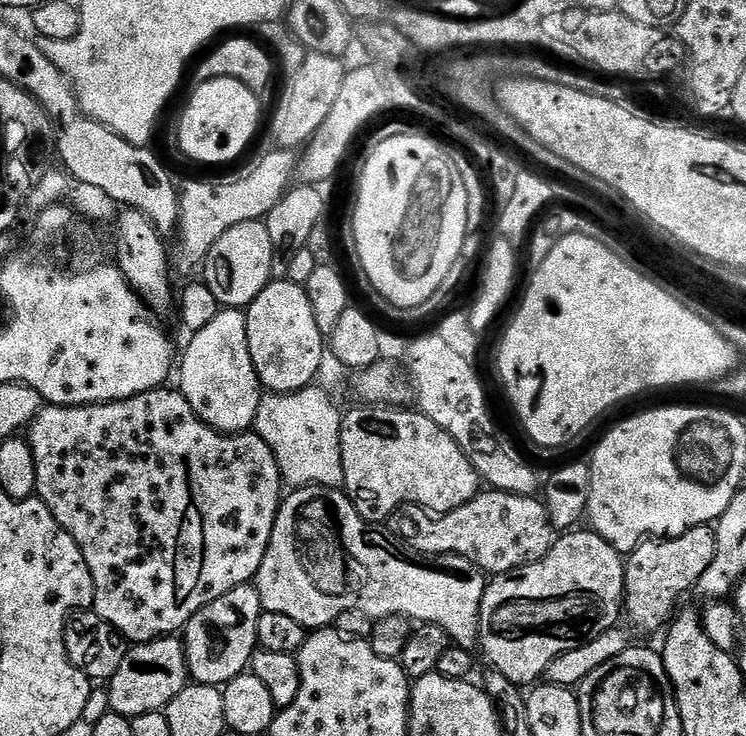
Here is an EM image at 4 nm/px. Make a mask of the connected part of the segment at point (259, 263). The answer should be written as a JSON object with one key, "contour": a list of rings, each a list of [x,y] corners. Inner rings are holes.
{"contour":[[[251,220],[240,222],[208,251],[208,257],[202,265],[203,283],[218,298],[218,302],[224,308],[247,309],[248,305],[262,294],[262,290],[273,279],[272,263],[274,262],[274,242],[270,242],[270,230],[264,220]]]}

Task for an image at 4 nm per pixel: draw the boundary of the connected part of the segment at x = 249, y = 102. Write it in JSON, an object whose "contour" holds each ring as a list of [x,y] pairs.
{"contour":[[[234,78],[197,83],[180,116],[180,148],[200,164],[228,164],[248,148],[260,128],[261,97]]]}

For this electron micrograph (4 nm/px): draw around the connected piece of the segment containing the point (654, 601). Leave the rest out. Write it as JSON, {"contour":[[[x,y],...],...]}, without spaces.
{"contour":[[[707,524],[667,538],[649,538],[627,553],[624,562],[624,608],[626,620],[640,632],[656,632],[673,619],[680,599],[695,589],[696,583],[714,562],[716,533]]]}

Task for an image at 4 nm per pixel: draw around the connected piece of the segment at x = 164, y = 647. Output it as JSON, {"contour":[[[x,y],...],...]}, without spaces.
{"contour":[[[161,638],[137,644],[129,647],[122,658],[122,666],[118,666],[118,674],[107,681],[110,709],[129,718],[162,712],[188,683],[188,663],[184,657],[184,645],[179,639]]]}

